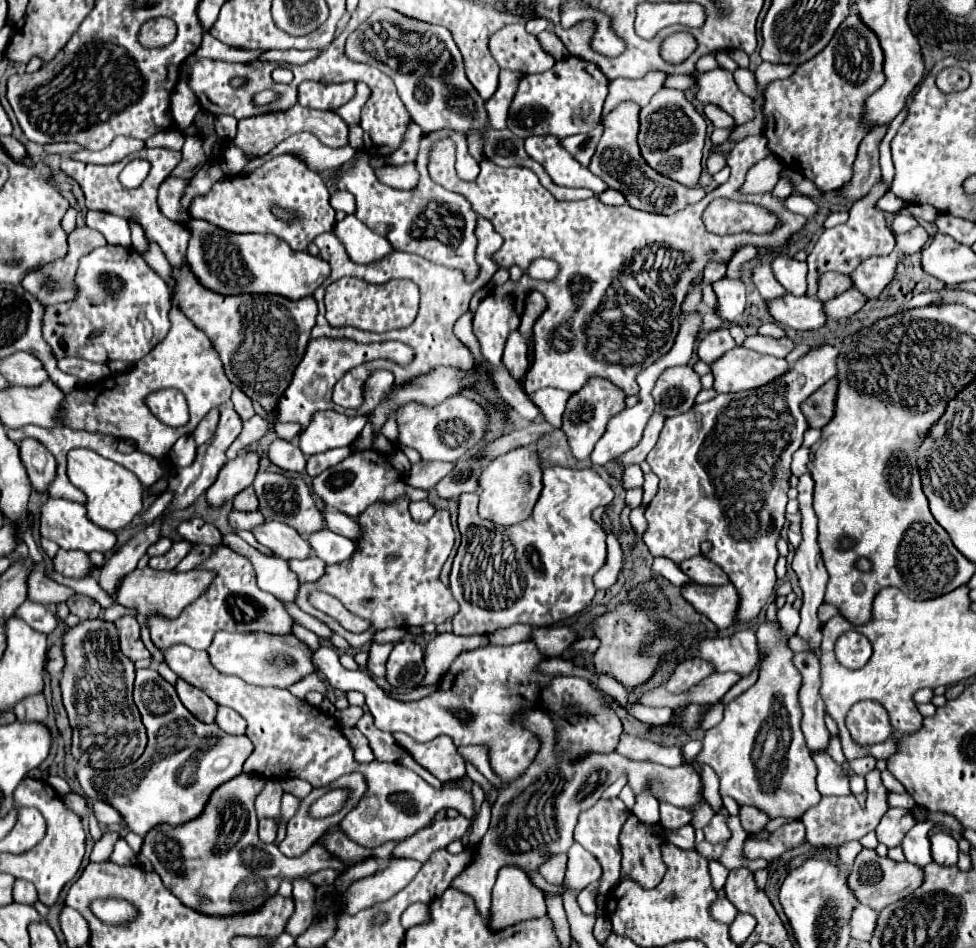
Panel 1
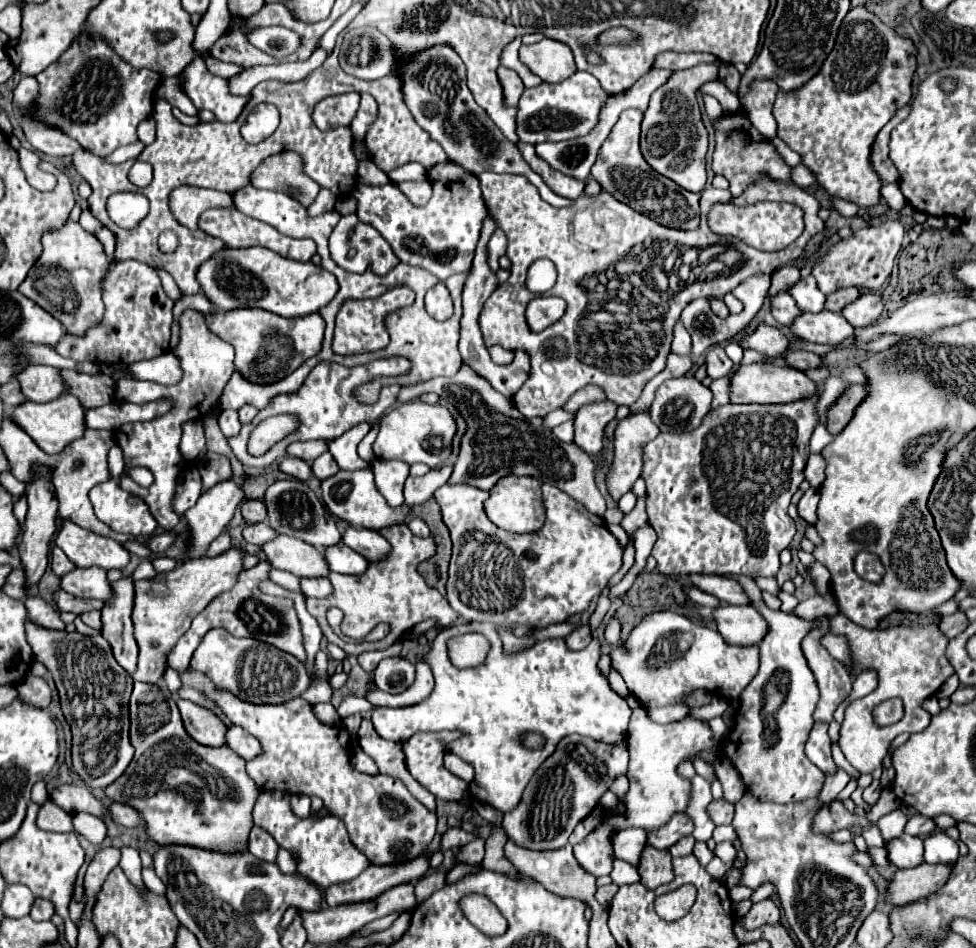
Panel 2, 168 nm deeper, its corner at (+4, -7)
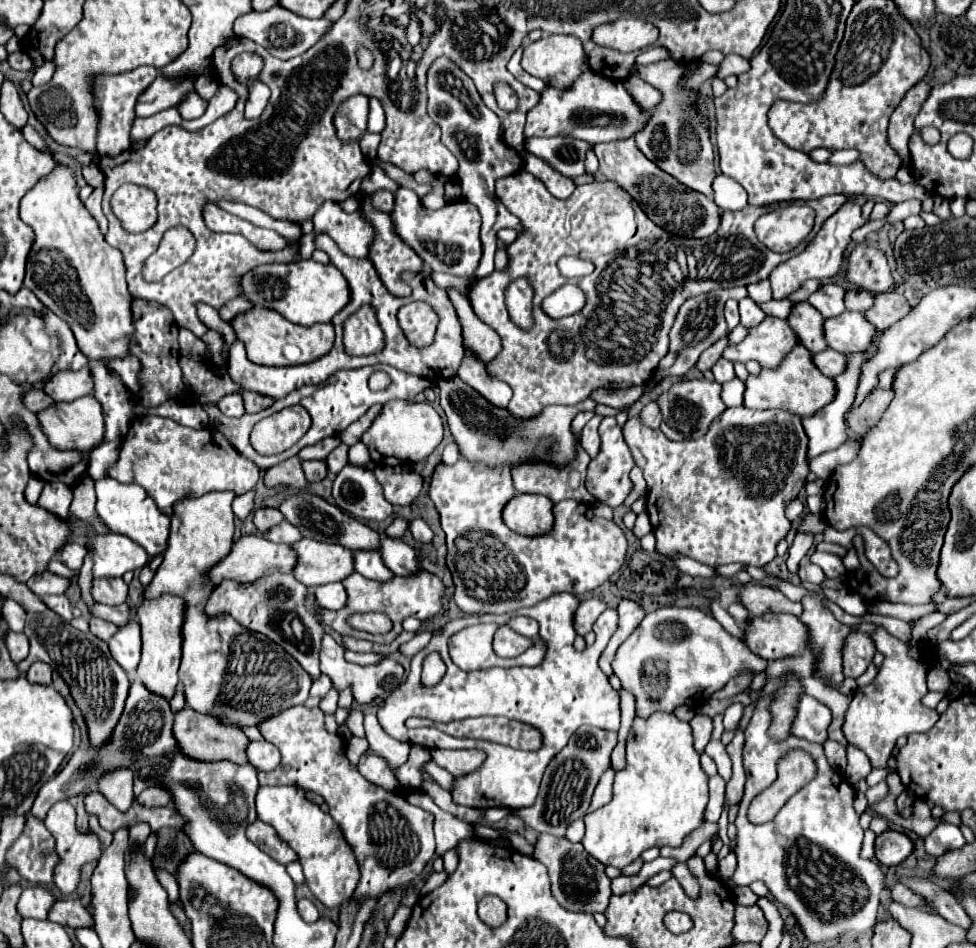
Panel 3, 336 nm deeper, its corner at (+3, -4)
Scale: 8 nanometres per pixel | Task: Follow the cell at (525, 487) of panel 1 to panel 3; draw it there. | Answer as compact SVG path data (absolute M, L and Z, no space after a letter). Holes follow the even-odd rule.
M515 495L503 509L503 521L515 533L545 535L553 527L553 503L543 495Z

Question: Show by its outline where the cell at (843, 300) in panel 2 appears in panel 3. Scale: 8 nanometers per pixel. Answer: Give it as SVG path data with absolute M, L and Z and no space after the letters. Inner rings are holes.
M851 289L845 295L845 307L847 307L847 311L861 311L863 313L869 307L873 307L873 295L863 289Z

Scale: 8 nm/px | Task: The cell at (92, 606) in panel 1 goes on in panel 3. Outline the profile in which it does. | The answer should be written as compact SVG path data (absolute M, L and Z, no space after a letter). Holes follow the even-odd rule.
M91 619L89 623L91 623L91 633L103 641L109 641L111 635L115 635L115 631L117 631L117 627L113 623L107 623L103 619Z

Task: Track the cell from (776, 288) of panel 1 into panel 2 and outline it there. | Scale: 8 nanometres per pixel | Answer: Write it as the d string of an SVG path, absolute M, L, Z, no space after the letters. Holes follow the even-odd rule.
M786 292L786 294L776 294L772 298L772 316L776 318L776 322L780 322L782 326L788 326L796 316L800 314L794 298Z

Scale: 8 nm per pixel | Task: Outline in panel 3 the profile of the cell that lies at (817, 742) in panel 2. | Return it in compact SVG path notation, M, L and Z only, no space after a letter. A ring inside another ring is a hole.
M803 693L797 703L791 733L815 743L823 743L827 739L829 723L831 723L831 711L815 697Z

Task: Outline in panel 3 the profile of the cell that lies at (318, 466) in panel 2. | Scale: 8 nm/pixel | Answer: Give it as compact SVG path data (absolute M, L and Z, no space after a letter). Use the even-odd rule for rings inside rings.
M341 443L341 445L335 447L335 451L331 451L329 457L325 459L327 465L329 465L329 471L331 471L333 475L337 475L337 473L347 465L347 451L349 451L349 447L347 447L345 443Z

